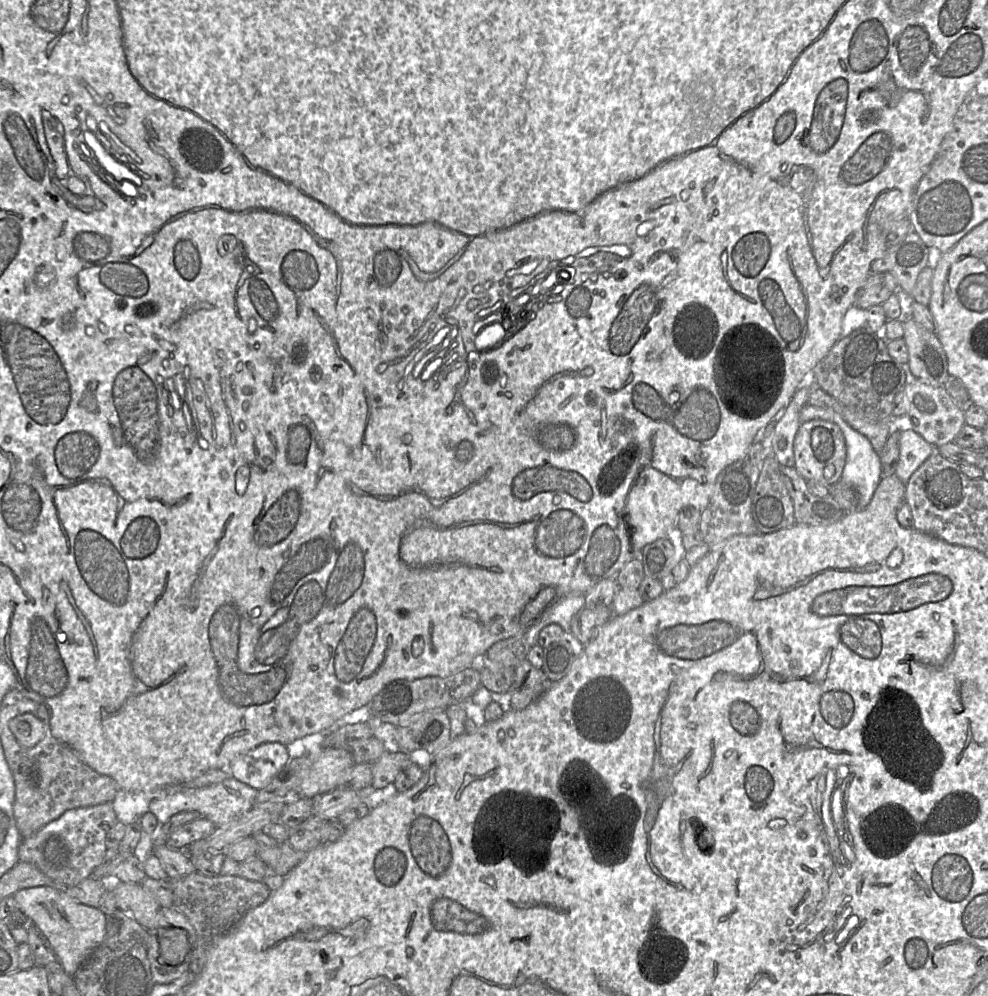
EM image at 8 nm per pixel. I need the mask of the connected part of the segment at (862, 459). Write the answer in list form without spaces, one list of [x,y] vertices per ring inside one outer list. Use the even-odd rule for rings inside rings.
[[[806,404],[799,413],[800,422],[822,419],[834,422],[839,426],[845,437],[846,463],[840,480],[854,488],[859,496],[859,509],[864,509],[871,501],[873,494],[882,478],[882,466],[879,454],[874,450],[869,439],[853,429],[838,413],[830,408],[822,408]]]

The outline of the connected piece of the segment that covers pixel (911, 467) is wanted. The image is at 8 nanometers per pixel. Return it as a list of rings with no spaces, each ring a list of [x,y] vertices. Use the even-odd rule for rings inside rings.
[[[910,429],[900,432],[899,449],[895,474],[906,485],[913,472],[935,452],[935,446]]]

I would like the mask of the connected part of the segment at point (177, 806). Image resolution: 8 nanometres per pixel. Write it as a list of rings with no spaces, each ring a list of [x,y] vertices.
[[[229,777],[222,782],[201,788],[171,792],[164,797],[153,798],[149,803],[150,811],[156,816],[159,824],[165,824],[169,819],[182,811],[195,811],[212,821],[216,826],[223,826],[234,818],[248,812],[255,805],[258,790]]]

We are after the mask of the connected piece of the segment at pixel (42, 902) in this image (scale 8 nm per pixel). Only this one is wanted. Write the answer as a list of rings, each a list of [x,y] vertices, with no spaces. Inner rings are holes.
[[[54,885],[25,888],[17,891],[13,897],[17,909],[24,913],[46,938],[63,970],[71,977],[106,936],[107,915],[99,908],[73,899],[63,888]]]

